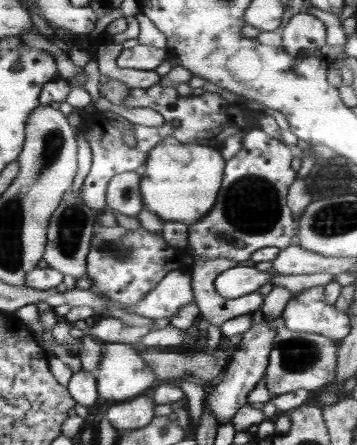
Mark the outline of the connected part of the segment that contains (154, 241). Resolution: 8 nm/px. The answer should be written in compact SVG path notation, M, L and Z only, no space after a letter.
M123 226L99 227L94 233L89 254L89 277L94 286L108 299L123 304L126 309L148 295L169 272L190 274L192 265L184 264L185 248L171 247L161 235L154 235L143 227L130 230Z

